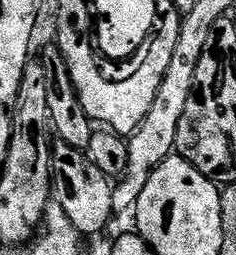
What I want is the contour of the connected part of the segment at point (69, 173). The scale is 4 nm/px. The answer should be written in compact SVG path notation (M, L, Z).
M58 140L52 144L51 150L51 182L52 200L57 204L78 232L87 237L102 231L113 216L111 191L112 182L104 173L97 171L80 150L69 147Z

